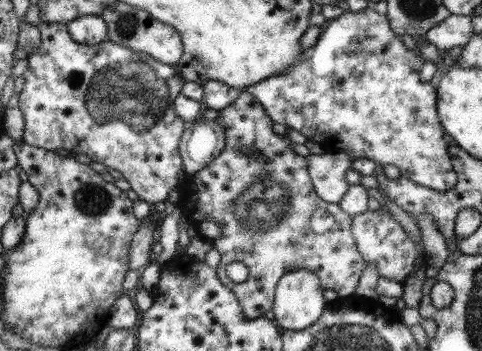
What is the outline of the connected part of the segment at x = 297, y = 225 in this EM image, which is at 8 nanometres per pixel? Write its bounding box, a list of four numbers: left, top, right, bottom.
[177,90,365,320]

